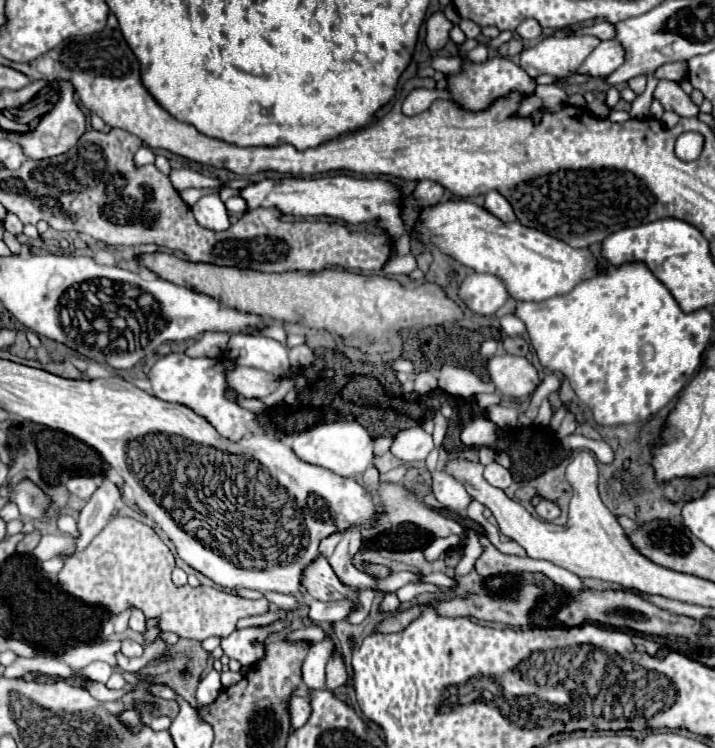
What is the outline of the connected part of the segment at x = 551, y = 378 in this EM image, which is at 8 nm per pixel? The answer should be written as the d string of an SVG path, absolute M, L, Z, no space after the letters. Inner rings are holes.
M549 373L543 381L541 381L541 385L539 385L539 389L537 389L537 393L533 395L533 399L531 399L531 405L533 403L539 403L539 401L543 401L543 399L547 399L551 393L555 393L559 389L559 379L553 375L553 373Z

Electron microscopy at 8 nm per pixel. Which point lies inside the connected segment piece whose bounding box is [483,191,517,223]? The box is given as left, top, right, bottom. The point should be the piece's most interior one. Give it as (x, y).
(495, 203)

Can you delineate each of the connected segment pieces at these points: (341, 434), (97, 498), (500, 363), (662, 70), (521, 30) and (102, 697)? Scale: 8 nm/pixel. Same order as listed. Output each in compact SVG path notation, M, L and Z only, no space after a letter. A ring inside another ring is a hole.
M335 421L335 423L319 423L309 431L293 435L293 451L299 459L331 469L341 477L357 477L373 463L373 439L359 423Z
M101 475L101 487L87 499L85 507L79 511L77 519L77 537L75 537L75 553L83 551L95 535L99 535L105 525L111 521L113 513L117 511L117 503L121 499L121 491L115 483L109 481L107 475Z
M495 355L487 359L485 371L495 387L511 399L527 399L529 393L539 383L537 369L525 359L517 355Z
M679 61L679 63L667 63L661 65L659 69L655 69L655 77L657 79L671 79L671 81L681 81L687 75L687 63Z
M527 19L523 21L519 27L517 27L517 33L523 37L523 39L535 39L541 35L541 25L535 21L535 19Z
M87 681L86 688L94 698L100 701L113 701L128 692L134 691L130 684L126 684L120 690L109 690L104 684L93 681Z

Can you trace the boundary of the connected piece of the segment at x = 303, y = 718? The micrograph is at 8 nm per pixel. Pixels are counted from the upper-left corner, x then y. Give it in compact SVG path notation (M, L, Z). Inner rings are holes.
M293 695L289 699L289 711L291 711L291 725L295 729L299 729L299 725L305 725L311 717L311 703L303 697Z

